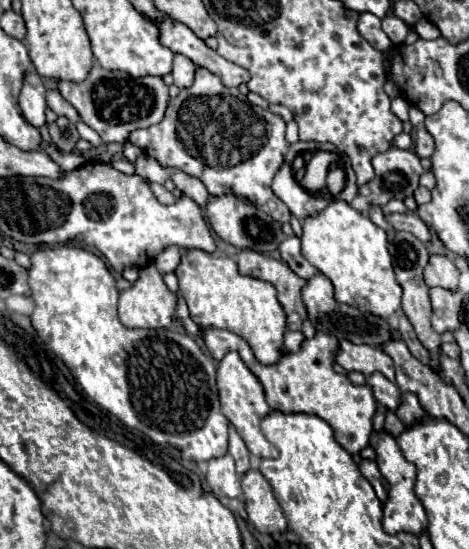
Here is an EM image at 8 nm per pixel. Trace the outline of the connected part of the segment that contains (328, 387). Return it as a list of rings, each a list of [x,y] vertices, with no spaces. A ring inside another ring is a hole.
[[[209,328],[203,332],[203,340],[217,362],[221,360],[221,356],[225,356],[225,352],[237,352],[241,356],[241,360],[247,364],[247,368],[261,380],[261,384],[265,388],[267,404],[273,410],[279,410],[285,414],[303,412],[303,414],[315,414],[315,416],[323,418],[335,430],[335,436],[341,440],[341,446],[351,454],[359,454],[369,444],[369,436],[373,430],[373,414],[377,410],[377,400],[373,396],[373,390],[367,384],[355,386],[349,380],[349,376],[337,374],[333,370],[333,360],[335,360],[335,352],[337,352],[335,336],[319,332],[315,338],[305,340],[299,352],[285,354],[281,360],[277,360],[271,366],[261,364],[255,358],[255,354],[251,352],[249,344],[241,336],[229,332],[229,330]]]

